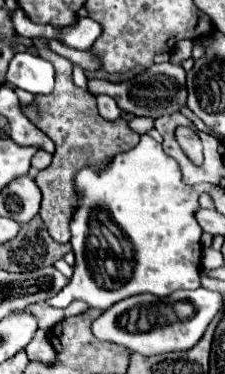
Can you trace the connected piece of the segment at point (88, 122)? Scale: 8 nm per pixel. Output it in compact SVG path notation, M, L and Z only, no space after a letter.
M33 39L33 43L39 51L39 57L47 59L55 67L55 89L53 89L53 93L43 95L43 97L35 97L35 101L31 105L21 105L23 115L55 143L55 153L53 153L51 165L41 169L35 175L35 183L43 193L39 215L41 215L49 235L55 241L69 243L69 239L71 239L71 229L69 229L71 215L75 213L75 207L77 207L77 201L79 201L79 193L77 193L77 187L75 187L77 171L83 169L83 167L93 167L93 169L105 167L117 153L133 149L139 143L139 133L131 131L131 127L125 119L105 121L97 113L95 95L91 95L89 91L85 91L85 89L81 89L73 83L71 61L67 61L67 59L59 57L57 53L45 49L47 47L45 39Z

